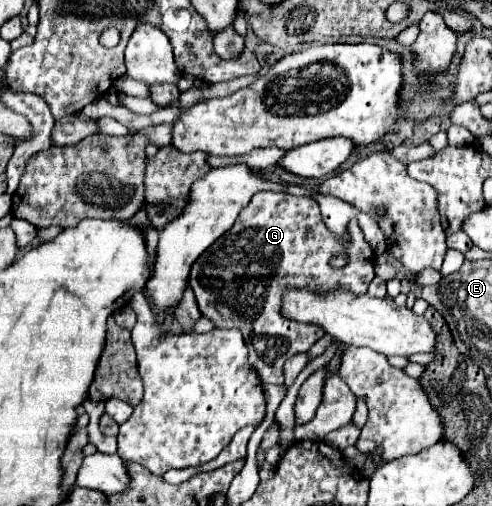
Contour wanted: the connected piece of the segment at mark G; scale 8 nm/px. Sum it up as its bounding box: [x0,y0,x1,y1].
[188,191,374,384]

